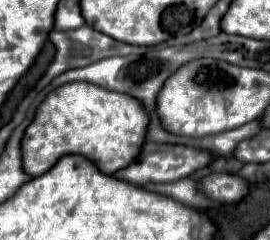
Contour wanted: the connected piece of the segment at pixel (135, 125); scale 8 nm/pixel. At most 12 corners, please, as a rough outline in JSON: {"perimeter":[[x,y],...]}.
{"perimeter":[[66,83],[38,105],[20,149],[30,177],[64,155],[102,173],[144,143],[138,101]]}

